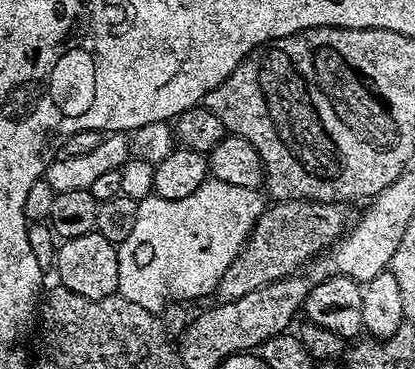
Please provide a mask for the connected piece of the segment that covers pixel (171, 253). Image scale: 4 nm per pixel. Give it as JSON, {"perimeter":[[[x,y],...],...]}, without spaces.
{"perimeter":[[[210,177],[192,197],[183,197],[181,201],[164,201],[164,197],[152,194],[146,199],[138,200],[136,209],[136,226],[132,229],[126,246],[126,291],[125,298],[134,295],[133,303],[154,303],[154,295],[148,287],[158,287],[158,279],[166,279],[166,271],[182,271],[178,279],[178,301],[202,299],[205,295],[213,296],[220,285],[220,277],[228,270],[228,265],[242,251],[250,230],[263,213],[264,202],[259,192],[252,187],[228,185],[224,181]]]}

